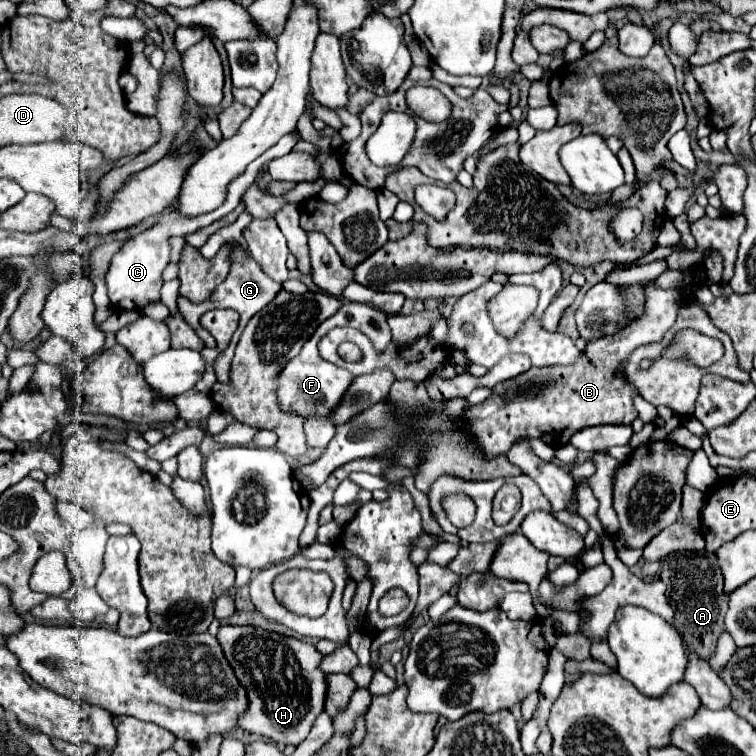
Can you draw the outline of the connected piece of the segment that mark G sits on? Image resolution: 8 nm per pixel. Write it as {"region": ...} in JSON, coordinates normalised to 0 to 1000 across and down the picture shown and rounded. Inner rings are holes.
{"region":[[[319,327],[308,329],[306,343],[308,343],[308,353],[306,353],[303,366],[282,385],[282,390],[279,390],[274,398],[269,398],[269,401],[250,401],[245,393],[234,393],[234,406],[237,406],[237,411],[242,414],[245,425],[247,425],[247,427],[258,435],[258,440],[269,448],[271,459],[279,459],[279,462],[287,459],[287,456],[282,454],[282,446],[279,446],[276,440],[271,440],[271,435],[263,430],[263,419],[266,419],[271,411],[276,411],[276,409],[311,409],[311,411],[316,414],[316,433],[313,433],[313,438],[308,440],[308,448],[306,448],[306,454],[303,454],[303,462],[298,462],[295,467],[290,467],[290,472],[287,472],[284,480],[282,480],[284,496],[287,496],[290,504],[298,504],[298,501],[300,501],[300,493],[303,493],[303,483],[306,483],[306,475],[308,475],[311,456],[313,456],[316,443],[319,443],[319,438],[324,435],[327,425],[329,425],[340,411],[345,411],[345,409],[366,390],[366,385],[372,382],[372,374],[364,374],[361,369],[356,369],[356,366],[345,358],[345,353],[343,353],[332,340],[324,340],[324,335],[321,335]]]}

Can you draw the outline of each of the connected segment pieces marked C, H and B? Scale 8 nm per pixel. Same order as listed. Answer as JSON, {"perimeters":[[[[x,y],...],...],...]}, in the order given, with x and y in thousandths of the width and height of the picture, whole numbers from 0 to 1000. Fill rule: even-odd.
{"perimeters":[[[[382,176],[377,179],[366,192],[361,192],[361,197],[353,197],[343,210],[337,210],[316,234],[311,234],[303,245],[300,245],[300,255],[298,255],[298,269],[292,274],[287,274],[284,279],[279,282],[271,282],[271,284],[261,284],[261,287],[245,287],[239,284],[234,276],[229,279],[218,279],[216,287],[208,287],[208,290],[200,290],[200,292],[210,292],[205,295],[202,300],[197,300],[192,308],[184,308],[179,313],[173,313],[168,319],[168,324],[163,324],[147,343],[147,351],[144,352],[140,364],[140,377],[143,393],[147,396],[147,401],[157,409],[189,409],[197,398],[208,398],[210,396],[210,382],[213,382],[213,361],[216,356],[221,353],[221,345],[224,345],[224,324],[221,324],[221,316],[225,312],[247,312],[266,300],[274,300],[279,298],[282,292],[298,287],[300,282],[306,282],[316,266],[319,266],[319,255],[324,255],[324,250],[329,250],[329,242],[335,242],[340,237],[340,226],[353,218],[358,210],[364,208],[372,208],[377,202],[382,202],[382,197],[390,194],[390,181]]],[[[290,829],[287,848],[308,880],[313,898],[324,906],[329,933],[316,948],[316,959],[329,970],[353,975],[366,983],[396,985],[411,967],[414,954],[427,940],[430,890],[422,888],[427,866],[411,851],[382,845],[337,829]]],[[[869,369],[853,372],[856,406],[853,414],[832,433],[792,446],[779,454],[769,475],[755,485],[702,485],[692,496],[657,507],[652,522],[615,546],[620,557],[618,570],[628,578],[642,597],[642,607],[671,599],[689,573],[710,578],[726,591],[737,594],[753,586],[755,575],[782,562],[835,562],[843,544],[837,538],[837,522],[843,515],[827,501],[824,488],[829,472],[853,454],[872,451],[877,440],[893,427],[901,390],[896,382],[877,382]]]]}

